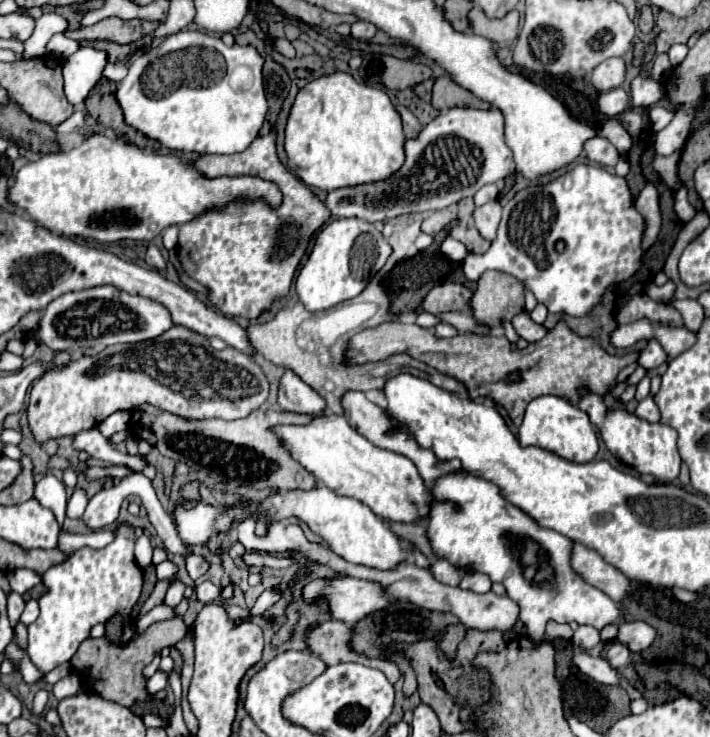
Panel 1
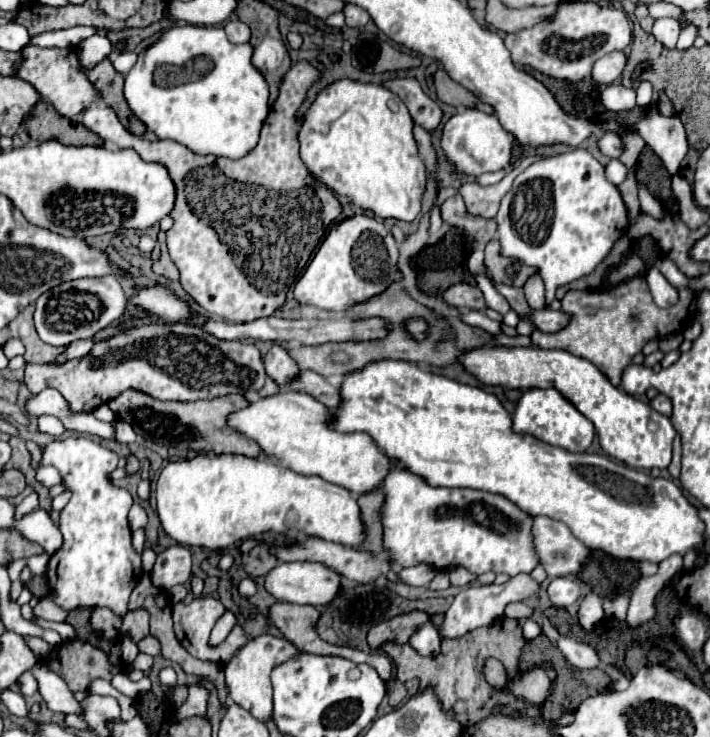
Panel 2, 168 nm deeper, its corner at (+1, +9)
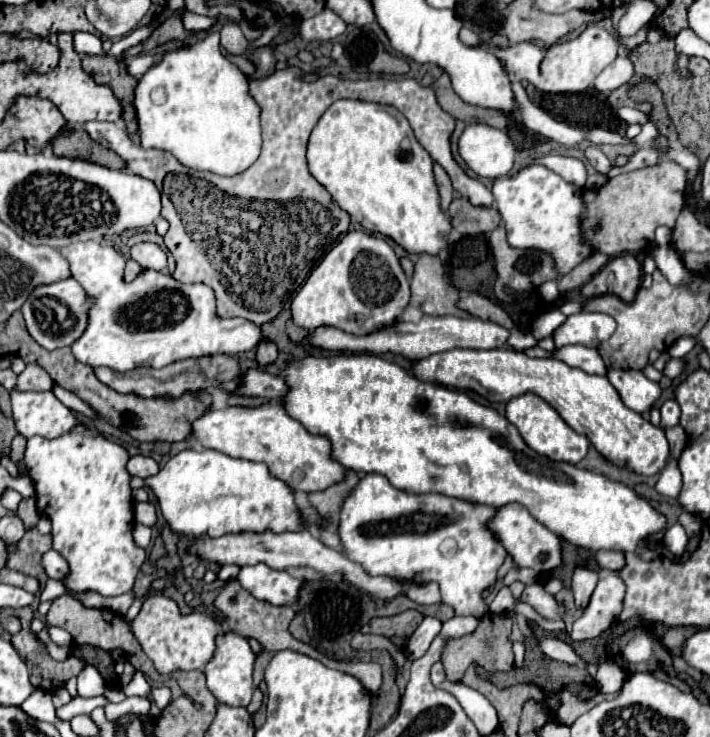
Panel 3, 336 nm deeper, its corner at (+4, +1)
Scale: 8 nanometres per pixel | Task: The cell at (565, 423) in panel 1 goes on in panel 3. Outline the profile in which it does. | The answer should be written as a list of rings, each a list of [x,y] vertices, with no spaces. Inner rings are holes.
[[[526,393],[522,397],[516,397],[512,399],[508,405],[506,405],[506,419],[518,429],[518,433],[522,435],[522,439],[526,441],[526,445],[530,449],[534,449],[536,453],[540,455],[546,455],[550,457],[552,461],[568,461],[568,463],[578,463],[584,459],[588,447],[590,447],[590,441],[576,433],[558,413],[556,409],[552,409],[544,399],[540,399],[538,395],[534,393]]]

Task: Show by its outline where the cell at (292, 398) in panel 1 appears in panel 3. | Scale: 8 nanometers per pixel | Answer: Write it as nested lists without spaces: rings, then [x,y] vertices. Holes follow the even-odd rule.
[[[262,341],[258,345],[258,357],[256,357],[256,361],[258,361],[260,367],[272,365],[276,361],[276,357],[278,357],[278,349],[276,349],[274,341]]]

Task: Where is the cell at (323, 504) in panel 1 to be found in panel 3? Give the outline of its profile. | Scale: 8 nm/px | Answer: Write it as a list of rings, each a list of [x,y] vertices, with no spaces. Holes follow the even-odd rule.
[[[214,449],[180,451],[176,457],[170,457],[164,469],[154,477],[132,477],[130,485],[132,489],[152,487],[160,503],[160,511],[176,535],[194,539],[208,535],[214,539],[246,531],[284,533],[306,529],[306,521],[302,519],[290,485],[272,477],[264,463],[228,457]]]

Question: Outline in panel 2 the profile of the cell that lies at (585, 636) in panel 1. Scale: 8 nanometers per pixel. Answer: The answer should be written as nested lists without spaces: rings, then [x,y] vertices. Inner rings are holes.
[[[587,593],[579,603],[579,623],[585,631],[591,631],[597,623],[603,621],[603,599],[597,593]]]

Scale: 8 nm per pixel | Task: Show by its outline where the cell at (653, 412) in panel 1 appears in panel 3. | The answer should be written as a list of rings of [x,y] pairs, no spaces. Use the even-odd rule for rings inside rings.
[[[674,399],[664,401],[664,405],[660,407],[660,415],[662,415],[662,421],[660,421],[662,429],[678,425],[678,421],[680,421],[680,407],[678,407],[678,403]]]

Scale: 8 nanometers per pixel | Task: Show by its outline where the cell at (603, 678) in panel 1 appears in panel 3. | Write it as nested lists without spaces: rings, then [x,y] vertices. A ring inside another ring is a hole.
[[[546,637],[546,639],[542,639],[542,641],[540,641],[540,649],[542,649],[550,659],[554,659],[554,661],[560,661],[560,663],[566,663],[566,665],[574,665],[574,667],[584,665],[584,661],[574,653],[574,649],[572,649],[568,643],[564,643],[564,641],[556,639],[556,637]]]

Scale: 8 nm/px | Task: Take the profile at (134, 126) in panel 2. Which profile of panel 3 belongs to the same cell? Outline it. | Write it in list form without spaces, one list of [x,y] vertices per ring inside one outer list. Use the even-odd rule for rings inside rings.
[[[88,55],[82,59],[82,69],[98,83],[98,85],[108,85],[112,87],[116,99],[122,105],[122,121],[126,123],[126,131],[130,135],[138,133],[138,123],[136,123],[136,113],[132,105],[132,91],[136,79],[132,79],[124,71],[124,61],[108,57],[108,55]]]

